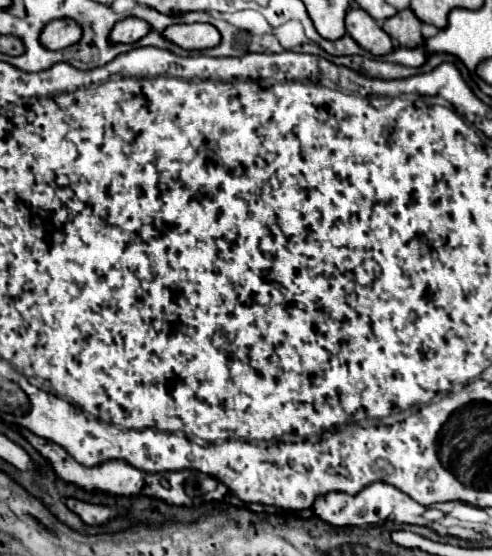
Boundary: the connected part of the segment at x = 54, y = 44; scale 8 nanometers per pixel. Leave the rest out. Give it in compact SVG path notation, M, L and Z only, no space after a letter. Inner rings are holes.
M52 20L40 32L40 44L48 50L64 50L70 44L76 44L82 36L80 26L74 20Z

